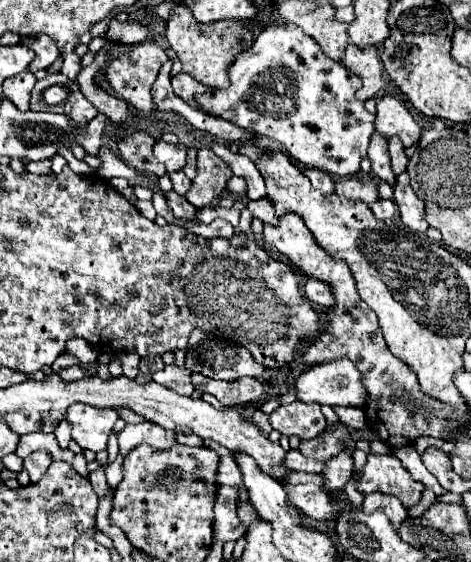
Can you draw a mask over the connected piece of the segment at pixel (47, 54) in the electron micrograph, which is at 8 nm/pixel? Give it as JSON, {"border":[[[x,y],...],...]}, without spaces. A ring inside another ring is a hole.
{"border":[[[46,34],[24,36],[24,38],[22,38],[22,44],[26,44],[30,50],[36,52],[36,58],[32,60],[30,72],[36,72],[36,70],[48,68],[48,66],[58,58],[58,54],[60,54],[56,42],[54,42],[50,36],[46,36]]]}

